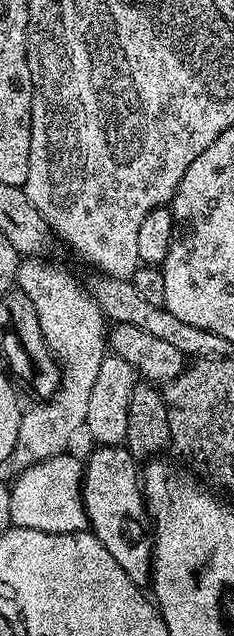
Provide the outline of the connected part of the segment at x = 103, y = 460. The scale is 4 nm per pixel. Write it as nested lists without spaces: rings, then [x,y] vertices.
[[[101,445],[86,457],[84,467],[84,510],[90,532],[114,555],[118,567],[138,586],[152,580],[152,539],[148,507],[144,500],[142,473],[132,452],[124,445]]]

